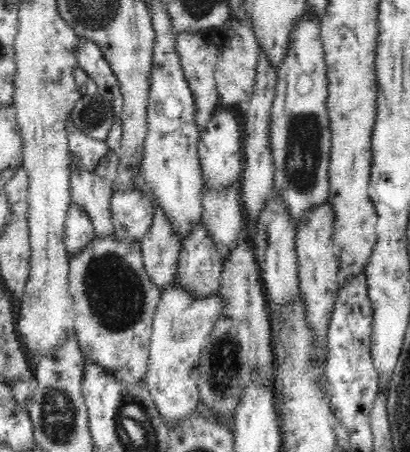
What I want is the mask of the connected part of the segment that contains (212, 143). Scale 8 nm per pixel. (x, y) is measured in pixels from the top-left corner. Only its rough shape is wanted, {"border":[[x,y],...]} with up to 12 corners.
{"border":[[220,105],[197,148],[212,191],[240,182],[238,118]]}

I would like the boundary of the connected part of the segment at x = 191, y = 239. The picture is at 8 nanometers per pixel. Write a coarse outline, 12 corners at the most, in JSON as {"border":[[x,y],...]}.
{"border":[[202,222],[181,240],[178,281],[192,295],[218,293],[220,251]]}

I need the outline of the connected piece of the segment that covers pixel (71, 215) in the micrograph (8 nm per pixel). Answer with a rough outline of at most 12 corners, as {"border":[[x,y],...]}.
{"border":[[70,201],[65,226],[68,256],[73,257],[96,236],[91,219]]}

